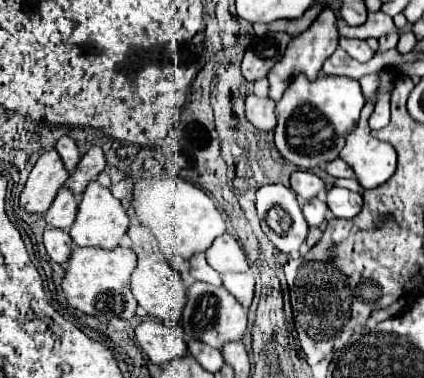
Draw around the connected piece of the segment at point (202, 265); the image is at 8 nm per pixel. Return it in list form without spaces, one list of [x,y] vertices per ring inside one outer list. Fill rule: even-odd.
[[[197,254],[195,258],[189,260],[191,264],[191,276],[199,282],[207,282],[207,284],[213,284],[213,286],[221,286],[221,274],[215,272],[207,260],[205,260],[205,254]]]

